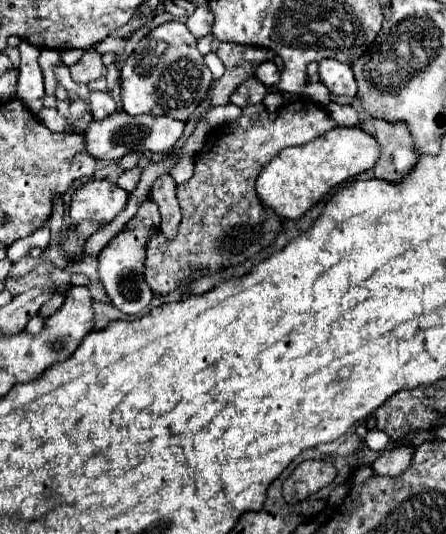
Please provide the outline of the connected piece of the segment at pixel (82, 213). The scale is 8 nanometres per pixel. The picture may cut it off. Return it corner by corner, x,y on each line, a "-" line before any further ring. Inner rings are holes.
89,181
79,187
71,197
71,221
73,225
81,221
99,221
103,225
111,223
125,207
129,193
111,181

